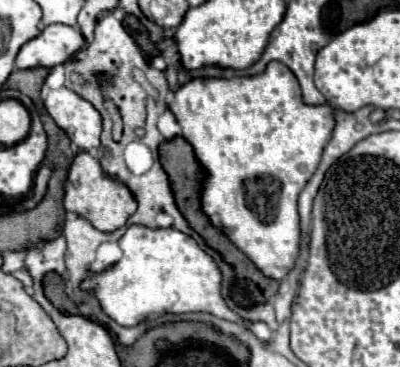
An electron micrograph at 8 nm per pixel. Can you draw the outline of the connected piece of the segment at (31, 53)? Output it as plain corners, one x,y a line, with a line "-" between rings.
48,24
40,30
34,40
28,40
18,56
16,56
16,68
52,68
68,60
76,50
80,50
84,44
84,38
80,30
64,26
64,24

